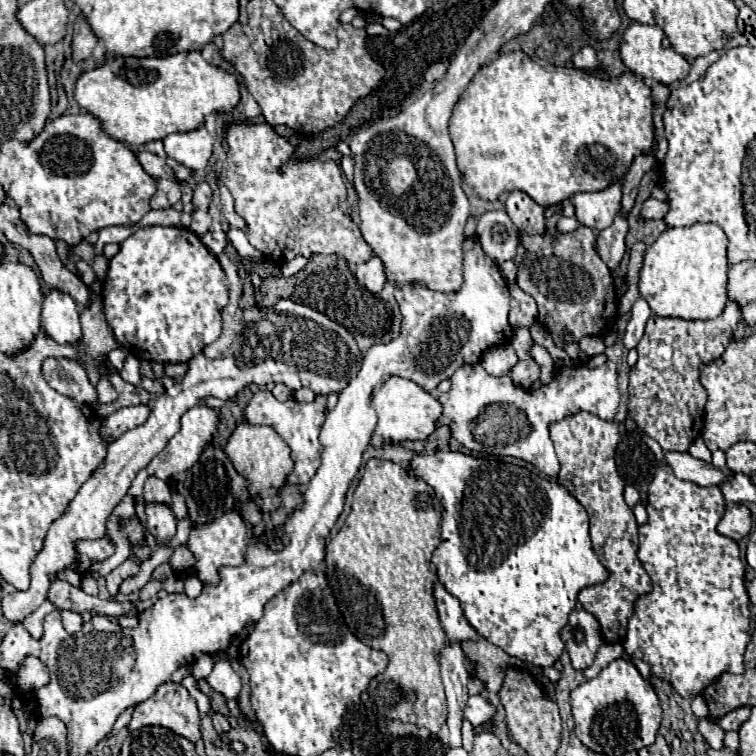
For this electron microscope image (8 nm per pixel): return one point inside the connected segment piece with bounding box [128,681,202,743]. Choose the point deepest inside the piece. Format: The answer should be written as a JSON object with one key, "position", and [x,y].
{"position":[171,706]}

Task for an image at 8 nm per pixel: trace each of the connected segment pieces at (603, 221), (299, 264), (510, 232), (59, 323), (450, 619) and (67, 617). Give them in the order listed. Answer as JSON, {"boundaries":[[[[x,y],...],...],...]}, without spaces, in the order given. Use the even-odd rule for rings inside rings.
{"boundaries":[[[[616,181],[604,191],[596,193],[576,193],[572,197],[576,207],[576,217],[582,225],[592,227],[594,231],[602,231],[612,225],[614,215],[620,211],[622,199],[622,183]]],[[[302,256],[295,257],[292,261],[288,261],[288,263],[283,263],[281,266],[281,272],[284,277],[290,277],[298,273],[302,270],[308,259]]],[[[488,211],[480,217],[476,235],[480,239],[484,253],[498,265],[502,265],[504,261],[514,259],[516,255],[516,231],[518,229],[514,227],[506,211]]],[[[50,289],[42,303],[42,325],[44,331],[56,343],[72,343],[76,345],[82,339],[80,331],[80,313],[76,301],[64,293]]],[[[440,581],[434,583],[434,599],[436,599],[440,621],[442,621],[442,627],[448,635],[448,639],[452,639],[452,641],[466,641],[466,639],[476,641],[476,639],[480,639],[480,635],[466,621],[462,607],[460,607],[460,601],[456,597],[452,597]]],[[[64,610],[61,611],[61,615],[63,617],[63,626],[68,633],[74,634],[82,628],[83,619],[80,614]]]]}

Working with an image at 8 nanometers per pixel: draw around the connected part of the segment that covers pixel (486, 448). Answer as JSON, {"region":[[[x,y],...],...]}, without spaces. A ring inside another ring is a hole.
{"region":[[[586,361],[560,365],[548,385],[540,385],[532,391],[516,387],[508,375],[492,377],[480,365],[464,365],[456,369],[450,381],[450,391],[442,393],[438,399],[444,407],[438,423],[450,427],[450,435],[460,445],[474,455],[524,459],[548,477],[556,477],[560,471],[560,463],[548,435],[548,425],[578,411],[588,411],[612,421],[620,403],[618,367],[614,361],[606,361],[600,367],[590,367]]]}

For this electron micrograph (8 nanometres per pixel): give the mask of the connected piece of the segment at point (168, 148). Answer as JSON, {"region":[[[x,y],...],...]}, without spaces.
{"region":[[[202,125],[188,133],[172,133],[162,139],[164,151],[168,157],[176,159],[184,167],[192,171],[202,171],[208,165],[208,159],[212,155],[212,135]]]}

